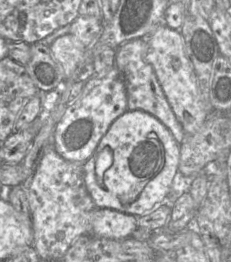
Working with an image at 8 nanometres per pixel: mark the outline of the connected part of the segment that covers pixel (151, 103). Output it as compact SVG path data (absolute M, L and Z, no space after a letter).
M146 38L127 41L116 50L115 67L121 73L126 87L128 110L142 110L155 116L169 129L176 142L181 143L186 133L164 95L152 65L146 60L147 52Z

